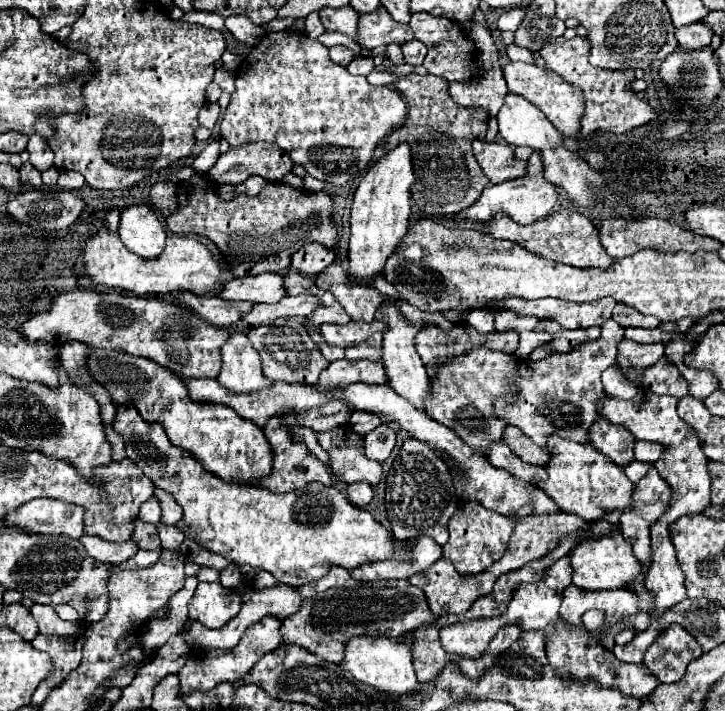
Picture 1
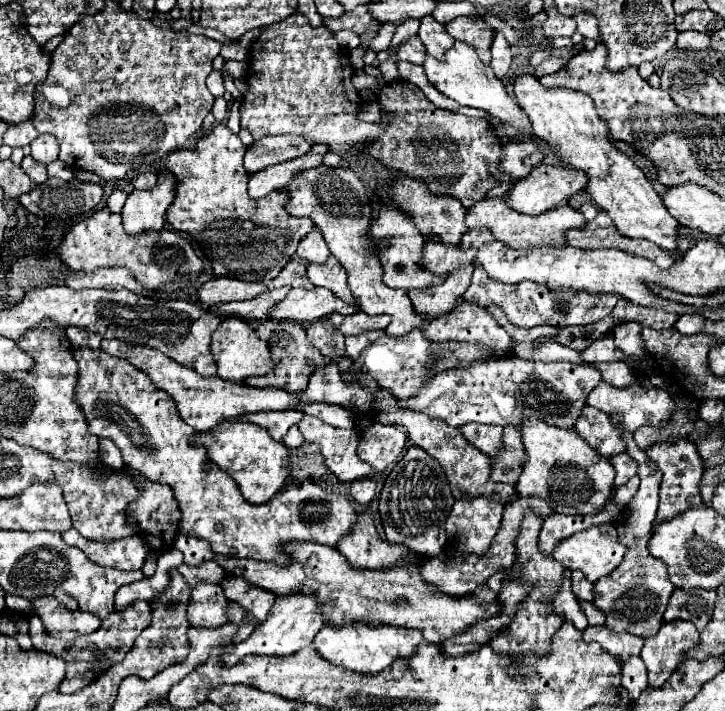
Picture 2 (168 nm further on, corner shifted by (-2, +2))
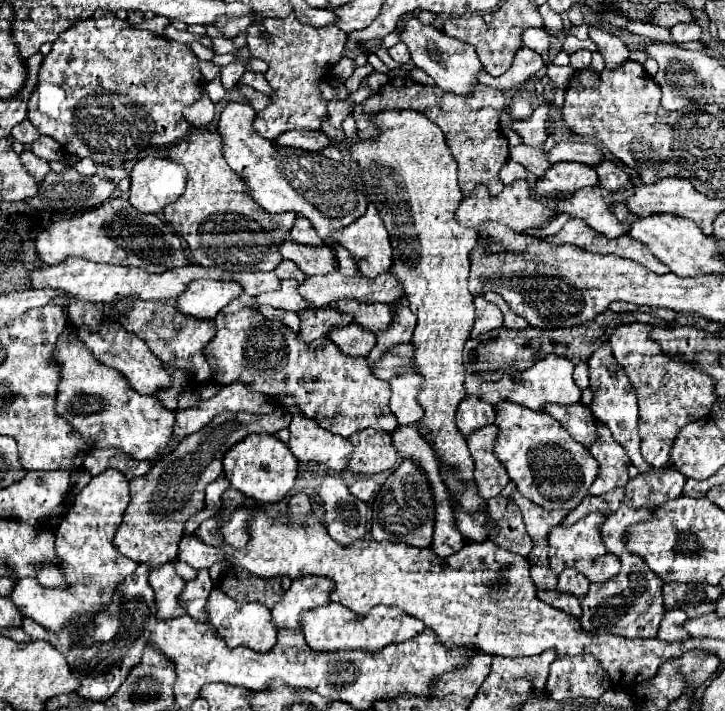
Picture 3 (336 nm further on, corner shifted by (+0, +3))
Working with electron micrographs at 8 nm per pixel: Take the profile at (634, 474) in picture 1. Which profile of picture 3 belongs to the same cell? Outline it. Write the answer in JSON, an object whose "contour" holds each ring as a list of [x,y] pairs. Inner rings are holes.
{"contour":[[[598,423],[600,439],[592,443],[590,453],[600,463],[600,473],[590,487],[590,495],[602,495],[614,487],[624,487],[628,483],[630,459],[620,443],[610,435],[610,429]]]}

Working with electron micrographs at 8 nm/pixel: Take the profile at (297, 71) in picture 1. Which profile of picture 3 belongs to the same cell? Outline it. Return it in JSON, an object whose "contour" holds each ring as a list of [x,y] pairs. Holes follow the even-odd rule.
{"contour":[[[290,13],[284,19],[262,19],[262,23],[252,23],[252,27],[246,33],[248,33],[250,55],[268,63],[268,71],[264,73],[264,77],[272,87],[272,95],[268,95],[270,101],[268,107],[258,111],[254,119],[254,129],[258,131],[258,135],[266,139],[274,139],[290,129],[322,129],[322,121],[328,119],[328,109],[326,109],[328,101],[322,97],[320,83],[330,79],[334,65],[340,61],[346,45],[346,33],[338,31],[336,25],[320,27],[320,29],[312,25],[304,25],[296,19],[294,13]]]}

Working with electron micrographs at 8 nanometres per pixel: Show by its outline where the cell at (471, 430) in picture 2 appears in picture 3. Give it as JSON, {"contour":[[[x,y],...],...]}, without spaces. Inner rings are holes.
{"contour":[[[472,395],[460,403],[460,407],[456,411],[456,425],[458,425],[460,433],[468,439],[470,433],[474,433],[478,427],[494,423],[494,415],[496,415],[496,411],[492,405],[488,405],[486,401],[480,401]]]}

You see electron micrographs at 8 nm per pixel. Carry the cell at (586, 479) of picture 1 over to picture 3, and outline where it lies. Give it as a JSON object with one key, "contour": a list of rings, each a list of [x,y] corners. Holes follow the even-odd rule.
{"contour":[[[502,401],[496,407],[496,425],[500,427],[500,435],[494,443],[494,453],[506,467],[518,491],[548,511],[574,509],[580,503],[578,487],[590,489],[598,477],[598,461],[594,461],[590,451],[574,441],[554,417],[530,411],[516,403]]]}

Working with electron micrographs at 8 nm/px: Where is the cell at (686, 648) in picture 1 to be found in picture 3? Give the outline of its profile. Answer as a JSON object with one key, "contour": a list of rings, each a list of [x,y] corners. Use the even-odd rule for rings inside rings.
{"contour":[[[680,609],[666,611],[666,615],[660,623],[660,629],[658,629],[658,639],[668,641],[668,643],[672,643],[672,641],[684,643],[686,639],[690,639],[690,635],[686,635],[684,623],[686,623],[686,615]]]}

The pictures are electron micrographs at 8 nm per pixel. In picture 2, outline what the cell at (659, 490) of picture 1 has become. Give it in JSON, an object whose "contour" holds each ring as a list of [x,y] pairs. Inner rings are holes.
{"contour":[[[612,416],[610,420],[614,426],[620,428],[620,436],[624,438],[626,452],[638,464],[638,476],[642,482],[640,482],[636,496],[622,510],[622,514],[616,522],[618,542],[624,544],[628,548],[628,552],[626,552],[624,560],[620,562],[620,566],[610,576],[600,578],[594,584],[594,604],[598,610],[602,610],[606,614],[606,624],[604,624],[606,628],[610,628],[614,632],[628,632],[628,634],[648,638],[660,630],[660,624],[664,622],[664,610],[666,610],[668,598],[674,590],[674,586],[668,580],[664,562],[656,560],[648,552],[648,542],[652,538],[652,524],[656,520],[656,510],[658,510],[658,488],[660,488],[662,476],[660,476],[660,470],[656,468],[656,464],[652,464],[652,460],[648,460],[646,452],[640,452],[640,448],[636,448],[632,432],[626,432],[620,426],[620,420],[616,416]]]}

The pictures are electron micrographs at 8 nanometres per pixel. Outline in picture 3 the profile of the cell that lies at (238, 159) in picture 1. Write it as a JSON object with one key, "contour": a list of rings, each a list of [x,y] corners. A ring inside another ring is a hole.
{"contour":[[[294,129],[286,131],[278,139],[274,139],[280,147],[296,147],[306,151],[318,151],[326,145],[330,145],[330,139],[322,131],[306,131],[306,129]]]}

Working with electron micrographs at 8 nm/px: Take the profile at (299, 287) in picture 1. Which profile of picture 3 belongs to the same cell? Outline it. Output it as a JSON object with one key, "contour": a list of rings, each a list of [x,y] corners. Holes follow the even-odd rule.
{"contour":[[[284,259],[284,261],[274,269],[274,273],[278,273],[278,277],[280,277],[280,279],[294,277],[294,279],[298,279],[300,283],[304,283],[304,281],[306,281],[306,275],[304,275],[300,269],[296,269],[296,265],[294,265],[292,261],[288,261],[288,259]]]}

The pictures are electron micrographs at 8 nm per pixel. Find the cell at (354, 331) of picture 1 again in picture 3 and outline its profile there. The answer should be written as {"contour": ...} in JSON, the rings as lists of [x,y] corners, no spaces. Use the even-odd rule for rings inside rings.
{"contour":[[[370,303],[360,305],[360,311],[354,315],[354,323],[358,323],[362,329],[370,333],[384,331],[392,321],[392,311],[384,303]]]}

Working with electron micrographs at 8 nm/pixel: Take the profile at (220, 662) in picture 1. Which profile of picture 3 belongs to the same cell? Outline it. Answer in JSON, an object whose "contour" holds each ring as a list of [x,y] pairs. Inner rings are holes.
{"contour":[[[302,577],[294,579],[284,599],[274,605],[272,621],[278,631],[302,631],[302,615],[308,609],[330,603],[328,595],[334,589],[334,583],[326,577]]]}

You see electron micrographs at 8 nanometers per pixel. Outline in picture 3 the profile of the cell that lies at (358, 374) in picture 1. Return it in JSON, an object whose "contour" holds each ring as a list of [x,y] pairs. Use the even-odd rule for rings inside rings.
{"contour":[[[400,305],[396,309],[396,317],[394,321],[390,323],[390,327],[386,331],[380,331],[376,337],[378,337],[378,343],[376,347],[370,351],[370,355],[366,357],[370,365],[376,365],[384,353],[400,343],[408,343],[412,341],[412,331],[416,327],[416,315],[408,309],[408,305]]]}

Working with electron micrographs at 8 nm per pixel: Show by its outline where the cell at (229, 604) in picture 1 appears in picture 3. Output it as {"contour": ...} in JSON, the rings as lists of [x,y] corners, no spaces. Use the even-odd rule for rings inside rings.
{"contour":[[[200,569],[198,577],[194,581],[188,581],[182,595],[180,605],[186,609],[186,613],[196,621],[206,621],[206,599],[210,591],[214,589],[214,583],[208,575],[208,569]]]}

